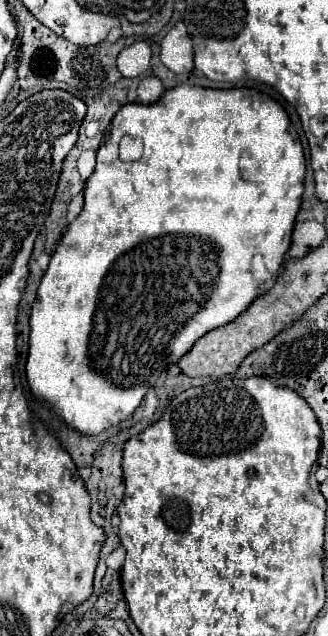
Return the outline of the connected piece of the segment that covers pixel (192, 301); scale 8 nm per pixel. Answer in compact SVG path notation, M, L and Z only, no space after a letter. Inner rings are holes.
M181 83L167 89L157 103L141 105L127 103L115 113L111 127L97 149L97 165L93 175L85 183L85 207L81 215L69 225L61 237L51 263L41 279L37 299L31 309L31 341L27 357L27 381L31 393L43 399L53 411L71 427L85 435L99 435L111 425L127 419L143 401L145 393L155 387L161 373L177 363L193 343L207 331L227 325L237 319L263 291L269 291L277 279L277 273L285 261L285 253L291 245L291 233L295 217L301 207L301 195L305 187L305 155L297 129L289 121L285 109L269 95L257 89L205 89L191 83ZM123 135L143 137L145 153L139 161L125 163L119 159L119 141Z

